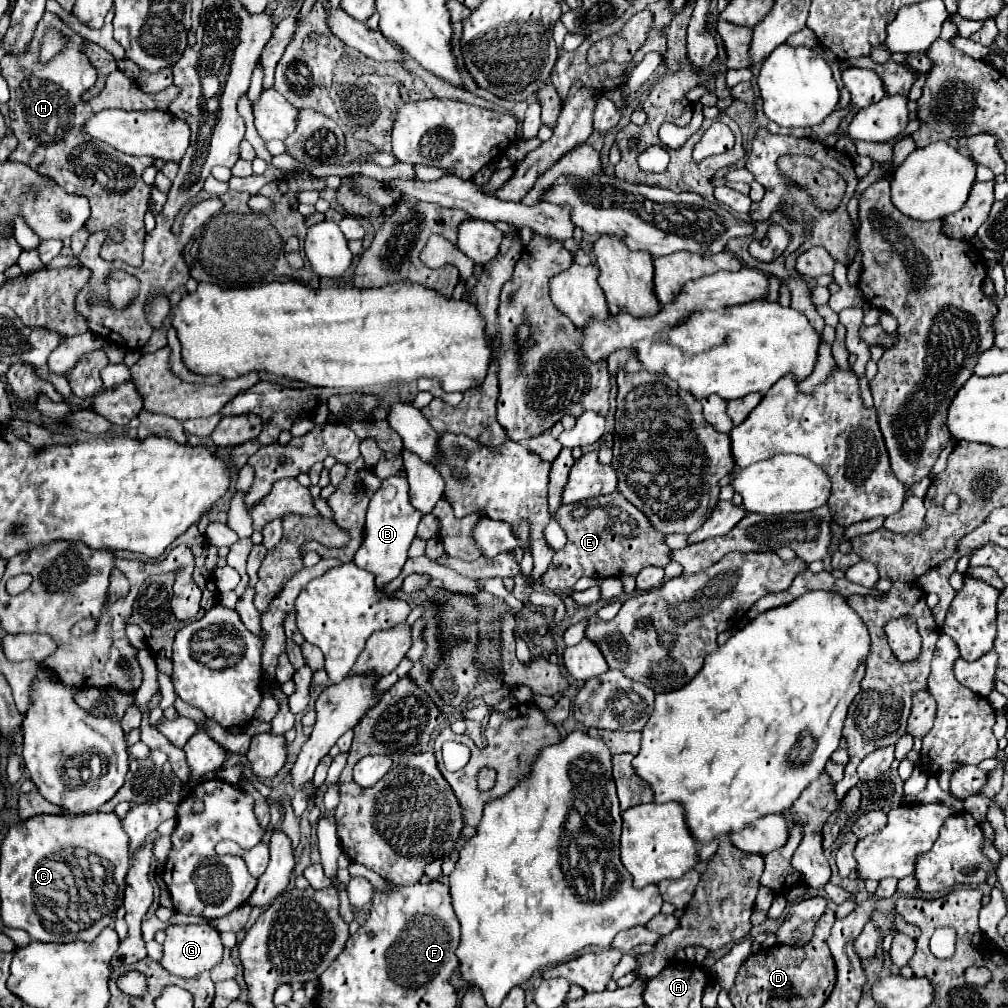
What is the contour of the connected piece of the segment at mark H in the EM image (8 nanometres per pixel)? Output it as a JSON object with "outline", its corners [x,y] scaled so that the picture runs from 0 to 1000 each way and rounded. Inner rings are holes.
{"outline":[[[45,13],[43,21],[39,21],[37,25],[29,53],[25,53],[23,57],[5,55],[1,59],[1,74],[11,88],[11,98],[9,98],[11,128],[19,138],[19,144],[9,154],[9,160],[25,162],[31,168],[51,176],[66,191],[84,193],[90,201],[90,215],[84,223],[88,231],[100,229],[112,221],[122,221],[124,223],[122,259],[128,261],[130,265],[138,265],[140,251],[142,251],[142,237],[144,237],[142,215],[146,211],[146,203],[150,197],[150,184],[146,184],[140,174],[146,166],[152,164],[154,158],[130,156],[104,142],[92,140],[90,136],[84,136],[84,132],[80,132],[80,124],[84,124],[88,116],[110,106],[124,108],[124,110],[132,110],[132,108],[164,110],[168,108],[170,100],[176,96],[180,88],[168,84],[158,92],[142,92],[134,80],[114,70],[106,76],[104,88],[96,96],[92,96],[90,100],[82,100],[80,94],[94,82],[94,66],[88,63],[88,59],[80,53],[78,47],[80,47],[80,37],[76,37],[66,25],[63,25],[63,21],[57,15]],[[47,29],[57,29],[61,33],[68,31],[68,45],[64,47],[63,55],[55,55],[51,61],[41,63],[39,61],[41,41]],[[19,116],[35,130],[35,134],[19,134]]]}

